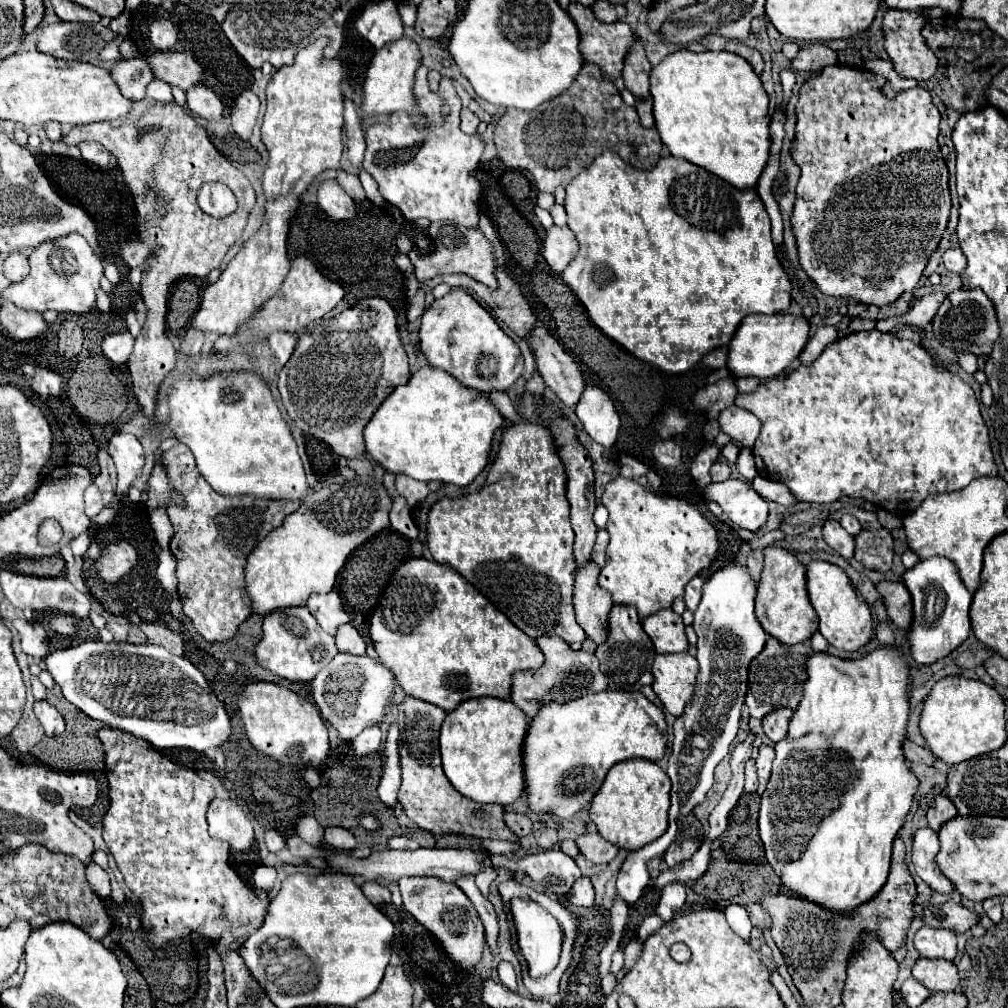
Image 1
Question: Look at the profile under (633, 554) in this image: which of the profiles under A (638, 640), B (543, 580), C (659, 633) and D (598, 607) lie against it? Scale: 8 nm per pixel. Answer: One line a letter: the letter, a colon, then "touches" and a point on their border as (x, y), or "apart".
A: touches (630, 604)
B: apart
C: touches (655, 612)
D: touches (604, 588)

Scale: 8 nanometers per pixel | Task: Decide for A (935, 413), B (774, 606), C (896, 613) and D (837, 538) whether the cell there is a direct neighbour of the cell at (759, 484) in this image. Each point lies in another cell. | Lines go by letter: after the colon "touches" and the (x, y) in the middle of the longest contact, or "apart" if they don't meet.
A: touches (782, 482)
B: apart
C: apart
D: apart

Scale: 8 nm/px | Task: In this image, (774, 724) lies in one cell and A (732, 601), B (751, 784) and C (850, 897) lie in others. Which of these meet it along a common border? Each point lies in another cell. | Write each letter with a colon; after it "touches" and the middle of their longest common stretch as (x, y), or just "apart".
A: apart
B: apart
C: touches (787, 728)

